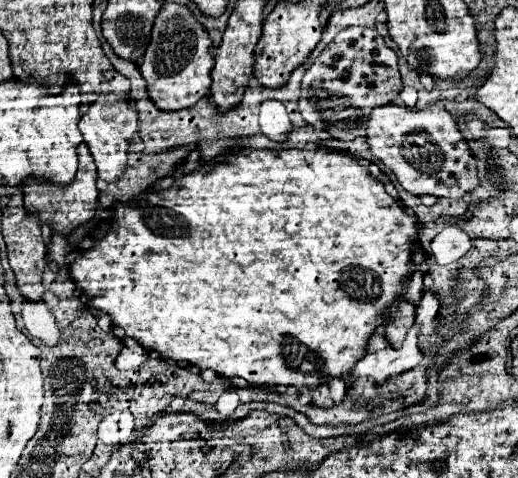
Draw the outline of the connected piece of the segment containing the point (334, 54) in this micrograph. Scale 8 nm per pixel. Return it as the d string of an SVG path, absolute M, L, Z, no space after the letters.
M351 27L337 33L333 43L317 57L301 83L299 111L315 129L329 131L335 139L353 141L365 137L367 125L361 123L379 105L391 105L401 93L397 55L385 45L375 29Z

